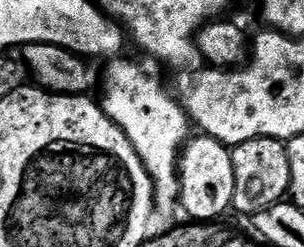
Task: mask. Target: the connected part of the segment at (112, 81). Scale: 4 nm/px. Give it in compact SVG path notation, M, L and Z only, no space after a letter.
M115 59L110 62L107 70L101 73L101 89L103 85L103 97L101 104L103 110L119 127L121 127L143 165L149 171L151 182L155 188L155 212L159 217L171 217L174 209L180 208L180 154L184 146L187 145L192 136L192 122L189 120L187 110L174 96L167 94L167 89L155 77L150 77L141 66L135 61L123 61L124 59Z

